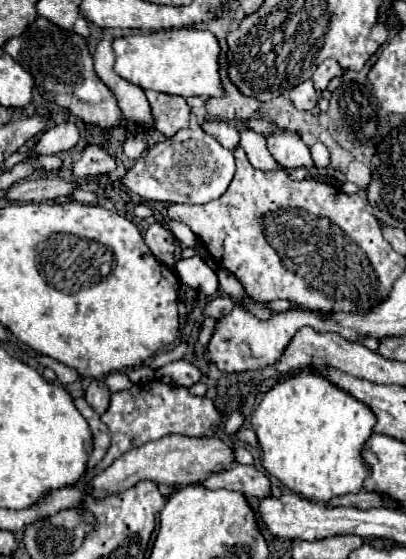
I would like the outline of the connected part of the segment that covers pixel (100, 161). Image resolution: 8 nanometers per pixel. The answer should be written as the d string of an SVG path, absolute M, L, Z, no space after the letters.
M84 146L82 158L74 164L74 174L86 178L86 176L96 176L96 174L108 174L116 168L114 158L104 152L100 146Z

